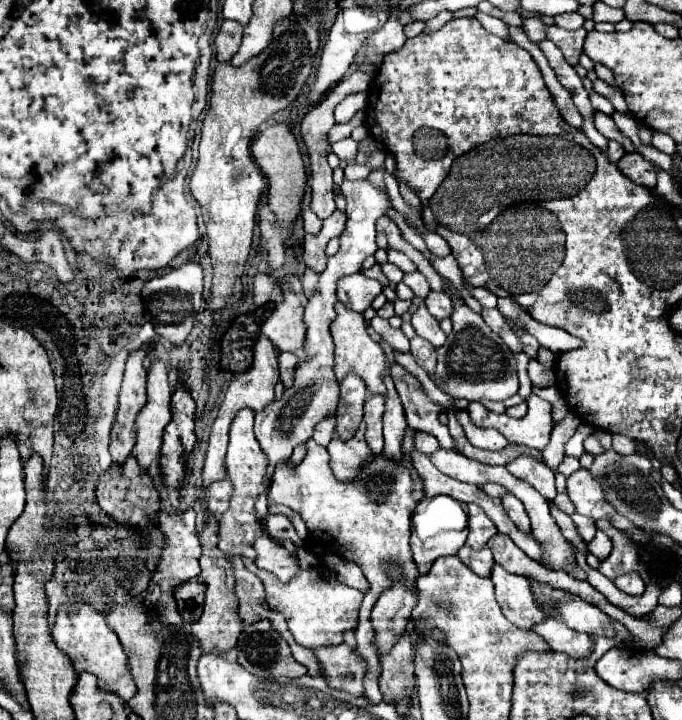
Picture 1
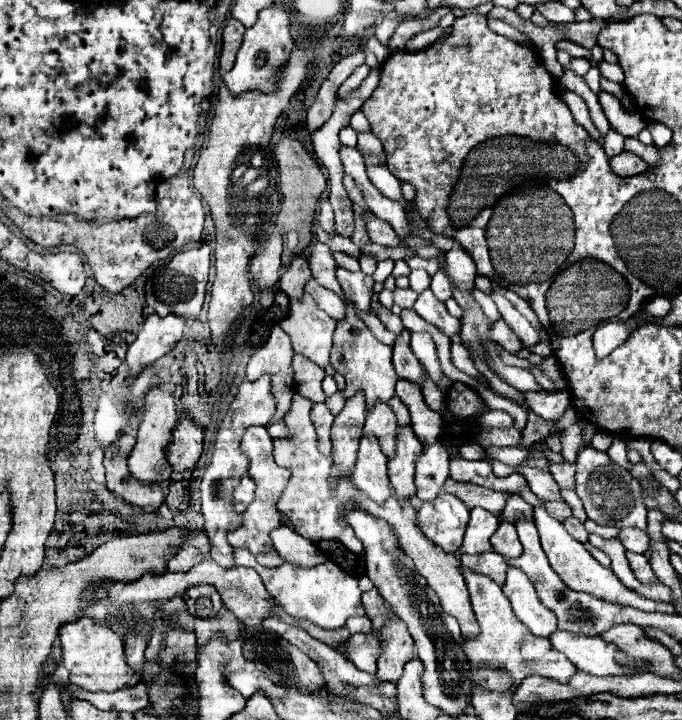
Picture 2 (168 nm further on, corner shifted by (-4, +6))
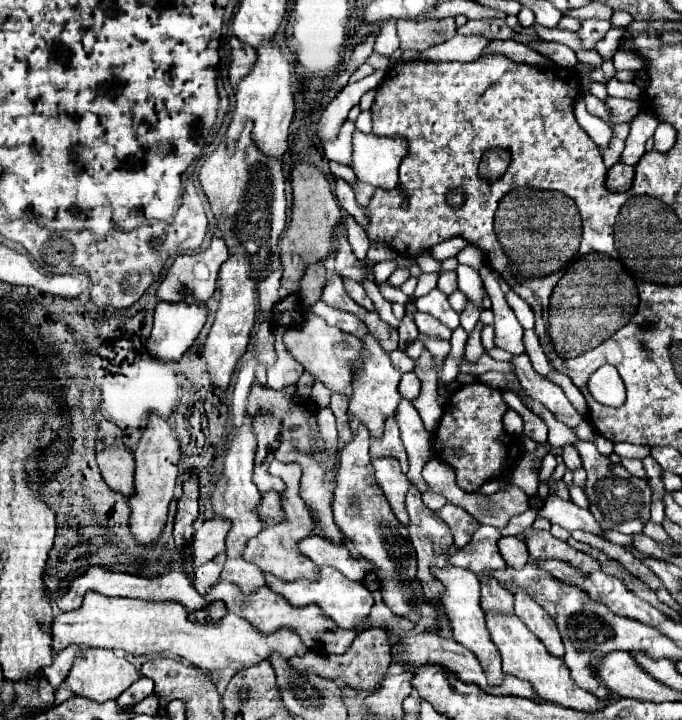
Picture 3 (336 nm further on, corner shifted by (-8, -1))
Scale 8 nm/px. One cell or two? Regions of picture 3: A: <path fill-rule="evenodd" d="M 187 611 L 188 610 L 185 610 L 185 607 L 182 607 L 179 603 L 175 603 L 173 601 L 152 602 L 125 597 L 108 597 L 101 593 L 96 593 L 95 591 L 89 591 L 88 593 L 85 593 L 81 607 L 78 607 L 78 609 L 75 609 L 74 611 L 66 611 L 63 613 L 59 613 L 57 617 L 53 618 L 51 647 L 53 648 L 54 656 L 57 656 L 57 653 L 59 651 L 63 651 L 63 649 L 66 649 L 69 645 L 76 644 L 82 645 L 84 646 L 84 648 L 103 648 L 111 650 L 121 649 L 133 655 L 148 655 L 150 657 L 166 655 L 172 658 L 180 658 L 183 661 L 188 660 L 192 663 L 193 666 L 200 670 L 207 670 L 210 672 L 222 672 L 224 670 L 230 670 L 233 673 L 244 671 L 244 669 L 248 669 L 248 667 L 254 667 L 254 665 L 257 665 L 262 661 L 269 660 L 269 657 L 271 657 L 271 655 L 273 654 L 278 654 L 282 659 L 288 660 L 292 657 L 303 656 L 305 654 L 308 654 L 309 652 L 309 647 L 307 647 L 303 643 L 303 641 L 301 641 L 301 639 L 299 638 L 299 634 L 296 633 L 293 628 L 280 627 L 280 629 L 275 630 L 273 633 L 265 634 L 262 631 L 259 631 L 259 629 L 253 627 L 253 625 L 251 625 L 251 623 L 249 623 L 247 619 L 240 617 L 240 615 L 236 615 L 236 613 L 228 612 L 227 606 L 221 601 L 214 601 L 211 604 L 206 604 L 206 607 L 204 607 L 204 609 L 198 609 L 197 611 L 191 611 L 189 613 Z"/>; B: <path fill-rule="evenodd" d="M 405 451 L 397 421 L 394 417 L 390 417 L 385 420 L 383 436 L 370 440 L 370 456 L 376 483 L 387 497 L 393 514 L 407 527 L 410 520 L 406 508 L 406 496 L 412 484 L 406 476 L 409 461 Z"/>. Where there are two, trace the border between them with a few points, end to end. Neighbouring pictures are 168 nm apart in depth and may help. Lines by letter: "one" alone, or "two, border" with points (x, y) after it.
A: two, border (227, 611), (215, 623), (191, 621), (187, 617), (188, 613)
B: two, border (372, 458), (392, 456), (405, 474)

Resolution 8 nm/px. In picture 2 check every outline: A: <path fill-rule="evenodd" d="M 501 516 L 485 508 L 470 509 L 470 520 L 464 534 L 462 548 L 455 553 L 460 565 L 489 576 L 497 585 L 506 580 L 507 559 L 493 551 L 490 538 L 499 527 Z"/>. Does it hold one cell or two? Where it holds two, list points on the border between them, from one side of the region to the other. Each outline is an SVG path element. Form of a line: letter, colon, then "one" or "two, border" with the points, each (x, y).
A: two, border (492, 551), (461, 552), (458, 555)

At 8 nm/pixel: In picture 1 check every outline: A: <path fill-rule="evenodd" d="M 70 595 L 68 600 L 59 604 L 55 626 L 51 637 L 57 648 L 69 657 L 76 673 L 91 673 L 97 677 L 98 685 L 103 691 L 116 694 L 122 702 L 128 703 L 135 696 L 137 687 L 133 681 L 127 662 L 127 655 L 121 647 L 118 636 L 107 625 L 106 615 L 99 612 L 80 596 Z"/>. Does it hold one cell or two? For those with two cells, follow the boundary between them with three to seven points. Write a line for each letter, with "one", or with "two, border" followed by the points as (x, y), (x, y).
A: one

